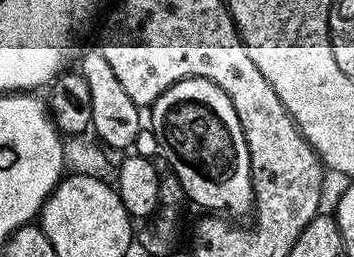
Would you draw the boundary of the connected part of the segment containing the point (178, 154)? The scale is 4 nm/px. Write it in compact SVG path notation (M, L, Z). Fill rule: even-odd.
M189 77L177 81L164 91L149 106L149 128L153 129L161 156L166 156L169 172L174 173L183 185L185 196L194 200L200 208L206 209L210 215L225 215L230 219L242 219L254 208L254 188L250 178L250 148L244 139L244 131L240 127L240 119L236 115L236 107L232 107L232 99L216 83L199 77Z

